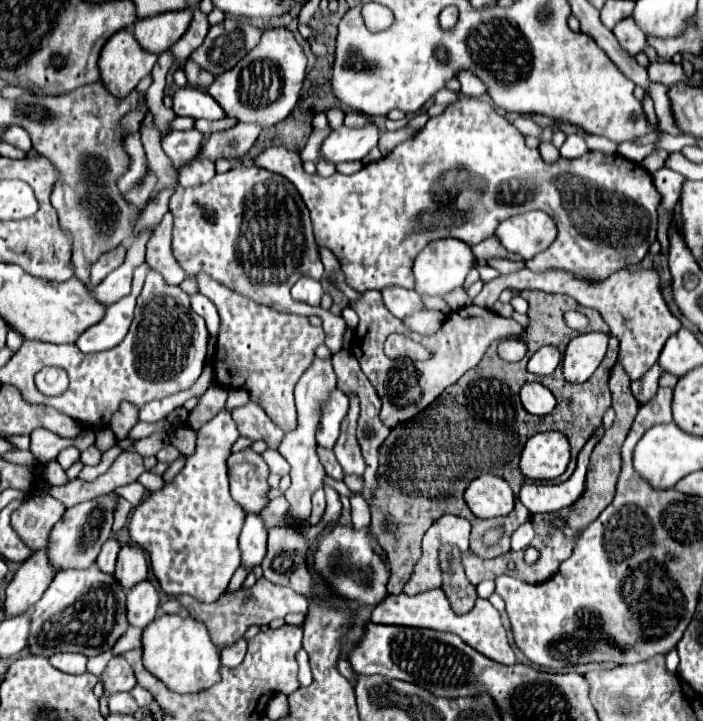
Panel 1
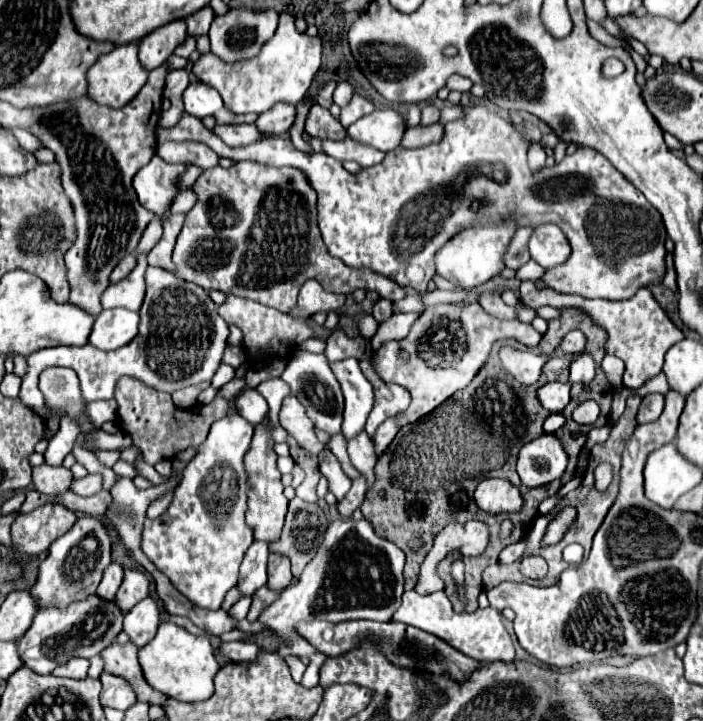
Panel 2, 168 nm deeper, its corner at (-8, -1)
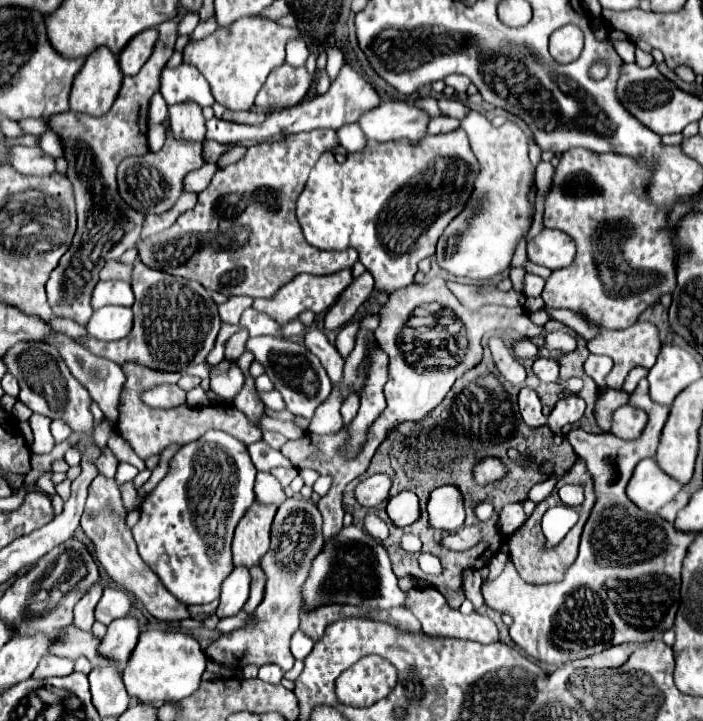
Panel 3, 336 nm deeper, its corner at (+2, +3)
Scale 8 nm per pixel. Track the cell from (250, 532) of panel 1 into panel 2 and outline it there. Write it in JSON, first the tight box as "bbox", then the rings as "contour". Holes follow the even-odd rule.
{"bbox":[237,540,269,596],"contour":[[[255,540],[245,552],[245,560],[241,564],[241,574],[237,584],[241,594],[253,596],[255,590],[267,582],[267,560],[269,560],[269,544]]]}

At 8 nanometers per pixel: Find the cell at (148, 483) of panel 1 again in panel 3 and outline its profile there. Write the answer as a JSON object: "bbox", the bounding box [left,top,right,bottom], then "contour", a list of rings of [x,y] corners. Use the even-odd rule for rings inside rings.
{"bbox":[121,482,137,508],"contour":[[[127,482],[127,484],[123,484],[123,486],[121,486],[121,498],[123,498],[123,502],[125,502],[125,506],[127,506],[127,508],[133,508],[133,506],[135,506],[137,490],[133,488],[133,484],[131,484],[131,482]]]}

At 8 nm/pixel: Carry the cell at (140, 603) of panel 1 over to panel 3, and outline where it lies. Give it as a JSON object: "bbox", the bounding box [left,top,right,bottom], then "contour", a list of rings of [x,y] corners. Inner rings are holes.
{"bbox":[99,616,139,666],"contour":[[[131,616],[117,618],[107,626],[107,634],[101,638],[99,654],[107,660],[125,666],[139,638],[139,622]]]}

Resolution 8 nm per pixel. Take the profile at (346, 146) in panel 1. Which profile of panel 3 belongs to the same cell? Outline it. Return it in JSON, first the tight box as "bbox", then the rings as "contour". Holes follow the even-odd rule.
{"bbox":[359,100,431,144],"contour":[[[391,100],[365,112],[365,116],[359,118],[359,124],[369,140],[387,142],[407,138],[409,144],[419,144],[427,136],[429,120],[431,118],[423,108],[411,102]]]}

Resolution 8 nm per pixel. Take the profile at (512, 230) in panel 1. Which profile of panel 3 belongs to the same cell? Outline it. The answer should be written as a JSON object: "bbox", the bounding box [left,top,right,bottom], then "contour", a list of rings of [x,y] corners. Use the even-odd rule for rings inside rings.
{"bbox":[527,230,577,270],"contour":[[[543,230],[527,244],[527,256],[531,262],[541,264],[549,270],[559,270],[575,260],[577,246],[569,234],[561,230]]]}

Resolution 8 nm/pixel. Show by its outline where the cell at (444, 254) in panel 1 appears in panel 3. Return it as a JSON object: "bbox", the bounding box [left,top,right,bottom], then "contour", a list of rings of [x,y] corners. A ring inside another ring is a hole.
{"bbox":[437,110,535,280],"contour":[[[473,110],[461,120],[461,128],[469,136],[481,168],[463,212],[449,222],[437,242],[437,264],[457,278],[491,280],[511,266],[519,240],[531,228],[533,204],[529,202],[529,192],[535,166],[527,156],[529,138],[515,122],[507,120],[503,126],[493,128],[483,114]]]}

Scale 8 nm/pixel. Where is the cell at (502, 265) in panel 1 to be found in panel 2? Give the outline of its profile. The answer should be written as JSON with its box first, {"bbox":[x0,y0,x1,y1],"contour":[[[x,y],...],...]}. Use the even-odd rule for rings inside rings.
{"bbox":[515,260,545,280],"contour":[[[529,260],[527,264],[523,264],[523,266],[517,270],[515,278],[519,278],[519,280],[539,280],[539,278],[543,276],[543,272],[545,272],[545,270],[543,270],[537,262]]]}

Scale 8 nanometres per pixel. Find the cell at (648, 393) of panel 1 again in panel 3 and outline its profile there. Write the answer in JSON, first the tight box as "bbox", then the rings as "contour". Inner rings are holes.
{"bbox":[611,404,647,440],"contour":[[[625,404],[613,414],[611,434],[619,436],[623,440],[635,440],[641,436],[645,424],[647,424],[647,414],[639,408],[629,408]]]}

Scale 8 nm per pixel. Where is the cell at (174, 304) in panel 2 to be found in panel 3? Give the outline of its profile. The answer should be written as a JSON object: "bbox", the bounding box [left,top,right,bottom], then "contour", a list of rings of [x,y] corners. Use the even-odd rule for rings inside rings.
{"bbox":[83,260,221,372],"contour":[[[139,260],[135,262],[131,288],[135,292],[135,324],[131,334],[117,342],[99,342],[95,338],[87,338],[83,346],[93,354],[109,358],[117,364],[133,360],[167,372],[185,372],[187,366],[201,364],[213,350],[221,326],[217,304],[213,302],[211,292],[199,282],[153,270],[145,264],[139,264]]]}

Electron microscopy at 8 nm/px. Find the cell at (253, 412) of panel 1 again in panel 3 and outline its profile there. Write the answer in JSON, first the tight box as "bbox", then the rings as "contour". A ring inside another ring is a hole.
{"bbox":[211,360,243,400],"contour":[[[221,360],[211,368],[211,388],[225,400],[233,400],[243,388],[243,372],[237,368],[235,360]]]}

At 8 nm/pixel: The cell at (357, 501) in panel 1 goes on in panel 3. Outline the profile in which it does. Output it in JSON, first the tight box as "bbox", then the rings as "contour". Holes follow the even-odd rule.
{"bbox":[341,390,359,424],"contour":[[[351,390],[351,394],[345,398],[343,408],[341,408],[341,414],[343,414],[343,422],[345,422],[345,424],[351,422],[351,420],[355,418],[357,408],[359,408],[359,396],[357,396],[357,392]]]}

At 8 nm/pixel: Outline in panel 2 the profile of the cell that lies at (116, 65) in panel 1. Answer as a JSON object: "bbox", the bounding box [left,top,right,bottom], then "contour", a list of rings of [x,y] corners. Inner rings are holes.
{"bbox":[87,42,149,108],"contour":[[[135,42],[115,46],[111,52],[99,56],[99,60],[93,64],[91,72],[87,74],[89,96],[99,104],[121,108],[123,104],[131,102],[139,94],[139,90],[147,84],[147,76],[149,76],[149,70],[141,64],[141,60],[137,56],[137,44]]]}

